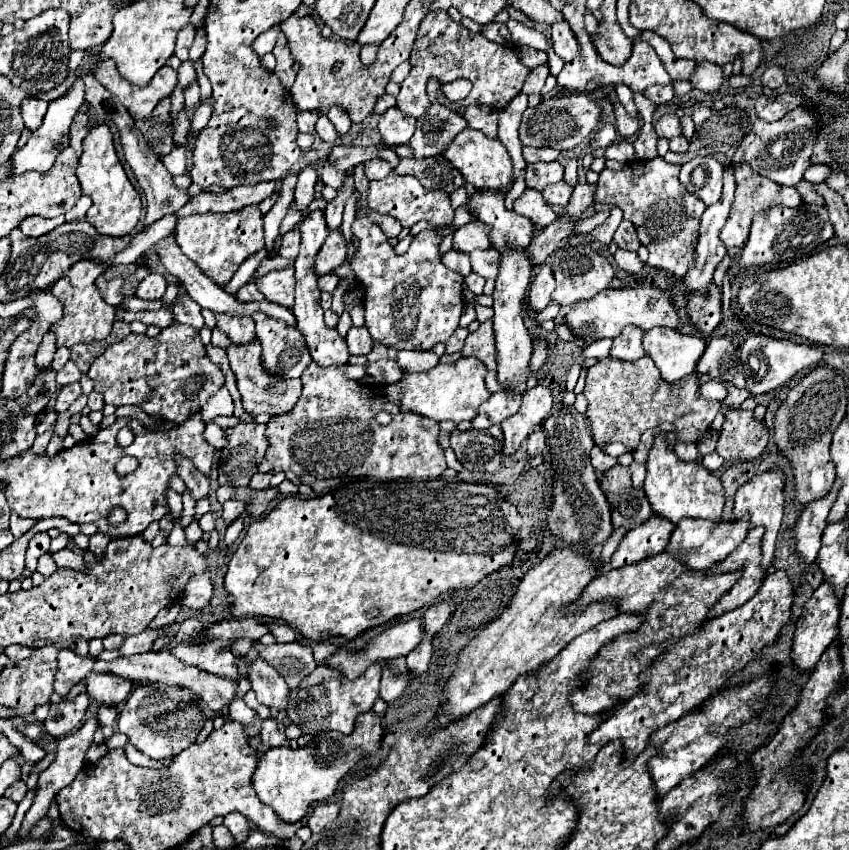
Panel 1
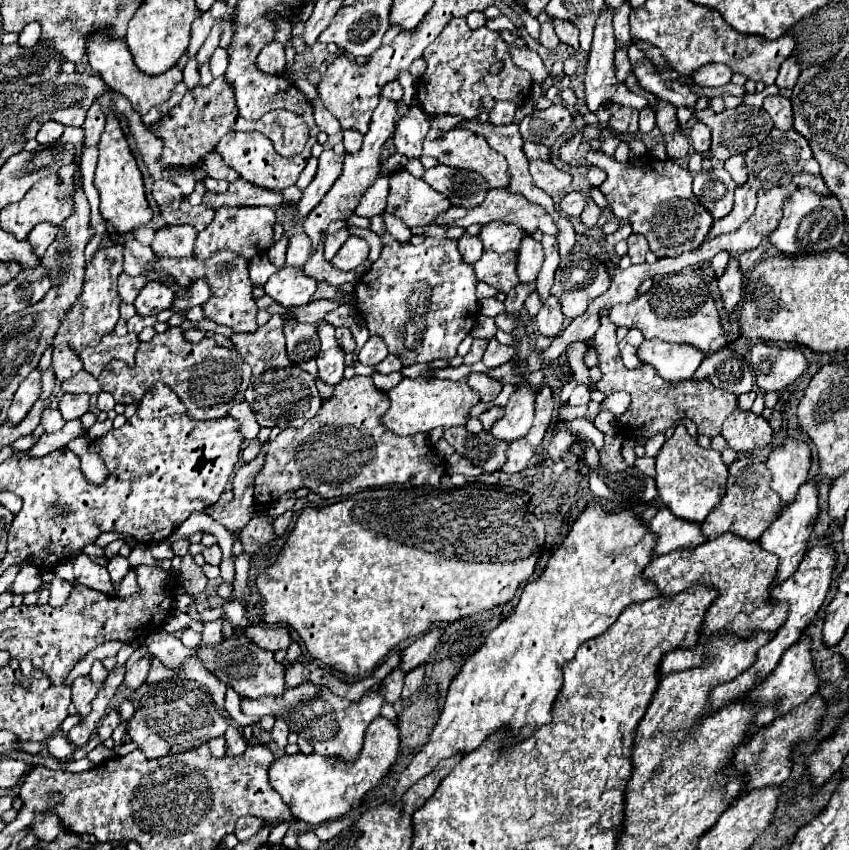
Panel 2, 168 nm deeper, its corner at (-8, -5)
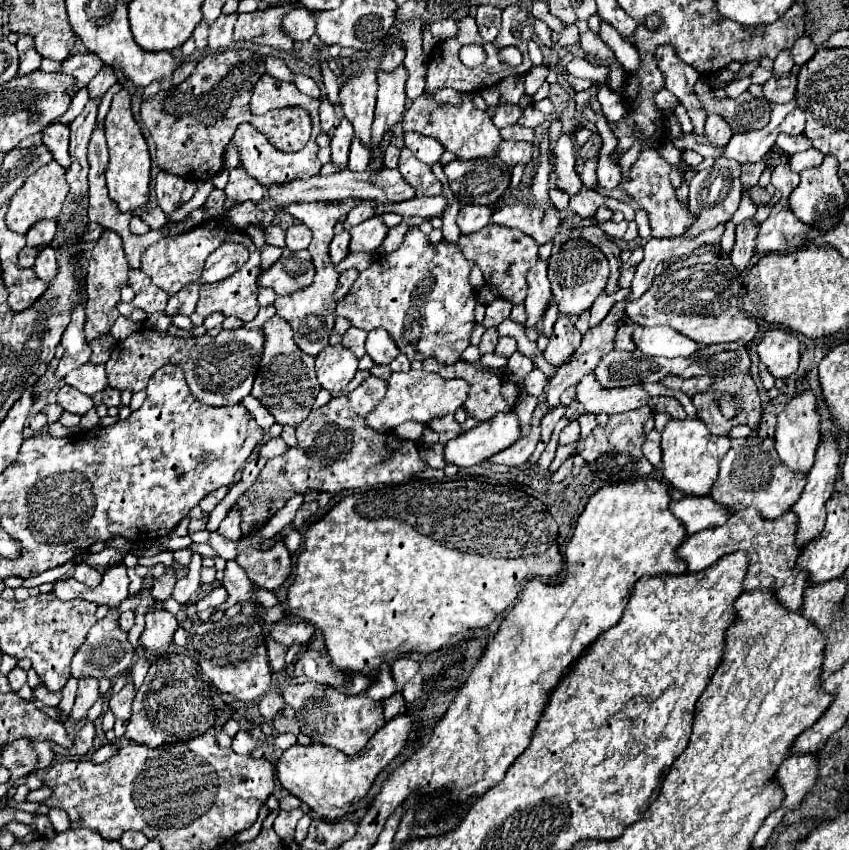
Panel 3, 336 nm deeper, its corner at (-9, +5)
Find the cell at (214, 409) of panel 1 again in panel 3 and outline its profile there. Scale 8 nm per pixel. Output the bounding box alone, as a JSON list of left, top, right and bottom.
[240,395,274,433]

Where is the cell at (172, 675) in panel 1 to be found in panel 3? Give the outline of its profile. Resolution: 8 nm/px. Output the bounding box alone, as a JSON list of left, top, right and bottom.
[282,682,386,755]

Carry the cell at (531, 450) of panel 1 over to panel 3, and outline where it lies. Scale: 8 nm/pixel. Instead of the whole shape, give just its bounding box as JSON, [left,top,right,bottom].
[560,421,580,445]

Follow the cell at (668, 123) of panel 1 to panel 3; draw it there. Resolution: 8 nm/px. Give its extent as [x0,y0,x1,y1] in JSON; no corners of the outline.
[704,115,732,147]

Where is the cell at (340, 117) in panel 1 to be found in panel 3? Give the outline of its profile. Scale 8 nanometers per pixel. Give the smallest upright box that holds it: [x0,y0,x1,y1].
[348,137,370,171]

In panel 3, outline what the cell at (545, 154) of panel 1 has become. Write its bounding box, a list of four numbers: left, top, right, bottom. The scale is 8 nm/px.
[500,125,536,143]

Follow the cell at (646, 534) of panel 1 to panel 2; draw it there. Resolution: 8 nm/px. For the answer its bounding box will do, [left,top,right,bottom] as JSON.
[649,507,705,555]

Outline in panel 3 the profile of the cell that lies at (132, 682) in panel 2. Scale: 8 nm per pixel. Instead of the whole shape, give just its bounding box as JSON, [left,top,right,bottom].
[140,603,178,657]

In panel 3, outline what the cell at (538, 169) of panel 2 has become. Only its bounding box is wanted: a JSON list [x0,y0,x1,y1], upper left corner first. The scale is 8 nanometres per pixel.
[498,141,534,165]

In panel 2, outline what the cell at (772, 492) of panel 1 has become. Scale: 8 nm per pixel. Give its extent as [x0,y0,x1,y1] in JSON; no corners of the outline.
[767,439,811,505]

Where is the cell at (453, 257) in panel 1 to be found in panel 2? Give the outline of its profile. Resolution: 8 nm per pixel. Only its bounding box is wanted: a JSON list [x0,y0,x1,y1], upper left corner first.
[459,231,483,263]

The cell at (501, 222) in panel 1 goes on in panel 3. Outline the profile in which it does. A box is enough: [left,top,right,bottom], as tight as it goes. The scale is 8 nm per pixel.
[524,259,550,327]

